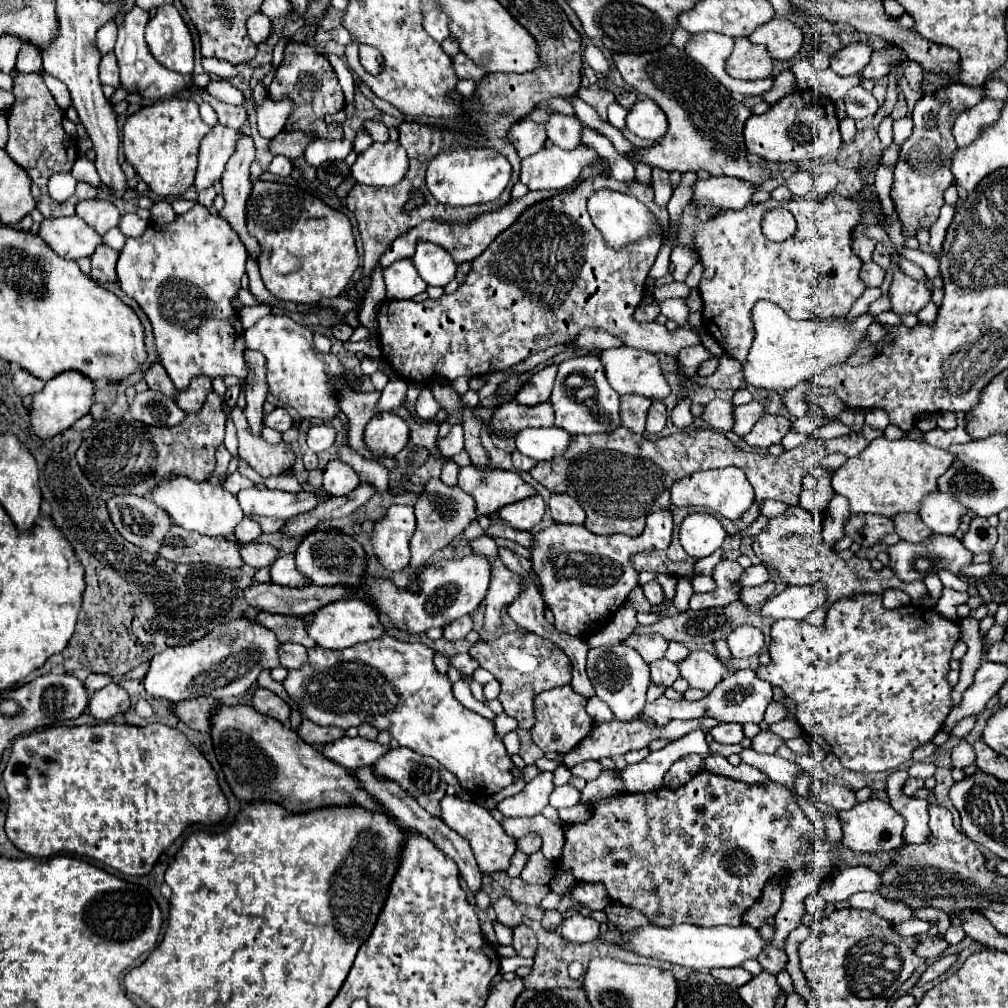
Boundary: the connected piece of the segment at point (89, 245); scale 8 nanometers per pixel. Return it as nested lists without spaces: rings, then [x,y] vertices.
[[[78,215],[64,219],[44,219],[40,225],[40,237],[50,249],[54,249],[58,257],[72,261],[92,257],[96,247],[102,245],[102,237],[94,233],[94,229],[86,227]]]

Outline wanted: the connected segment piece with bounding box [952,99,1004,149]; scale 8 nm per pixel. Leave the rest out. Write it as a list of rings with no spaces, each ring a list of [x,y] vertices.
[[[984,99],[978,105],[974,105],[972,109],[960,113],[958,119],[954,121],[954,129],[952,129],[956,145],[960,149],[968,147],[982,135],[982,131],[996,125],[996,121],[1002,115],[1002,107],[1004,107],[1002,101]]]

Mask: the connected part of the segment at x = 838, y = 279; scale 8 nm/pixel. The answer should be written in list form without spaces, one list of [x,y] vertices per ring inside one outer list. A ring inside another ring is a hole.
[[[834,193],[826,195],[822,201],[790,199],[790,201],[778,203],[774,199],[768,199],[758,205],[750,203],[740,211],[718,213],[718,217],[712,217],[706,223],[700,223],[694,217],[694,205],[688,205],[682,215],[678,241],[680,243],[694,241],[696,251],[700,255],[700,263],[704,265],[704,273],[702,273],[698,289],[700,289],[700,297],[704,303],[702,325],[704,325],[706,333],[710,333],[730,357],[734,357],[742,363],[746,359],[746,353],[748,353],[752,339],[754,339],[752,307],[762,299],[776,301],[784,309],[784,313],[792,319],[844,317],[850,311],[850,301],[856,301],[866,289],[866,285],[860,279],[862,261],[852,251],[852,245],[850,245],[850,233],[858,225],[860,219],[862,219],[860,205],[850,197],[840,197]],[[774,205],[788,209],[798,223],[796,233],[782,243],[776,243],[776,241],[770,241],[768,237],[764,237],[762,225],[760,225],[764,211],[772,209]]]

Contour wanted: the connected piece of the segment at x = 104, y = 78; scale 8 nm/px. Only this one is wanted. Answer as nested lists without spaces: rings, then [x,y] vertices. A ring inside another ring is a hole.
[[[112,51],[108,55],[104,55],[102,61],[100,61],[100,83],[102,85],[110,85],[114,89],[120,85],[118,63],[116,63],[116,57],[114,57]]]

